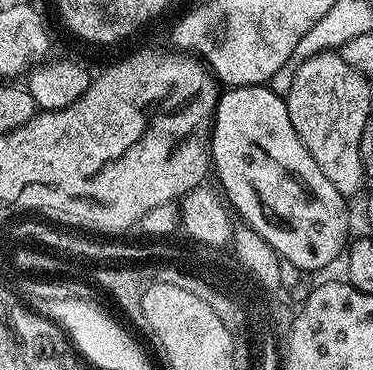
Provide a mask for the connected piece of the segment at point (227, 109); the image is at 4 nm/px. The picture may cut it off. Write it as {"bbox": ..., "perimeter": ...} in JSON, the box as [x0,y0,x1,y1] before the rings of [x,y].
{"bbox":[210,85,350,271],"perimeter":[[[240,85],[230,87],[218,98],[214,124],[210,135],[212,169],[222,183],[230,201],[246,219],[245,224],[255,229],[273,247],[282,261],[309,271],[326,269],[334,260],[343,256],[350,233],[350,209],[324,171],[316,167],[316,159],[304,147],[292,119],[288,116],[286,98],[266,85]]]}

